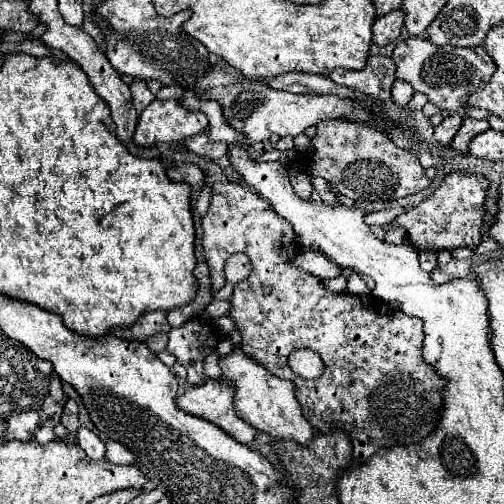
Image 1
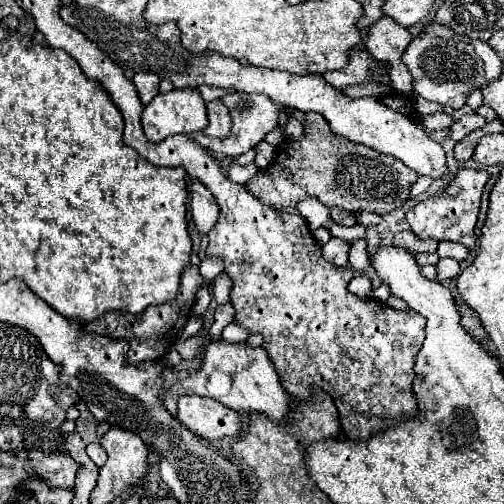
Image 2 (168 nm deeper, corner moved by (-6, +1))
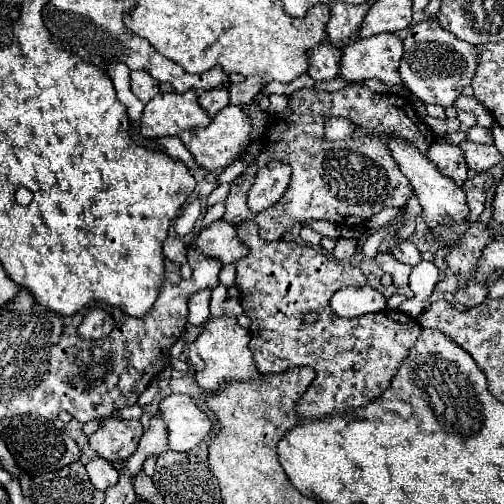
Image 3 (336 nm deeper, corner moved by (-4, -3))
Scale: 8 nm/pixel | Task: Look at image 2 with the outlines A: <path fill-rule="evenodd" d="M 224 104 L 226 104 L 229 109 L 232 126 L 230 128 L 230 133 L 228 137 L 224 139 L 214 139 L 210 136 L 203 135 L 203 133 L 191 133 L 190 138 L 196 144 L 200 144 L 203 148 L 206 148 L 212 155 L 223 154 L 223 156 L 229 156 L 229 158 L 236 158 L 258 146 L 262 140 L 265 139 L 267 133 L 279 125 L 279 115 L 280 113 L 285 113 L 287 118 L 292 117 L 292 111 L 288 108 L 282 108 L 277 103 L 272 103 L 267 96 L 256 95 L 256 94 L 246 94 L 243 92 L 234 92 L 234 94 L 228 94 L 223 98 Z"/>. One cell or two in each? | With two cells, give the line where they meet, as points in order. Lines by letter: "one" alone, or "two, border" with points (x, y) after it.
A: one

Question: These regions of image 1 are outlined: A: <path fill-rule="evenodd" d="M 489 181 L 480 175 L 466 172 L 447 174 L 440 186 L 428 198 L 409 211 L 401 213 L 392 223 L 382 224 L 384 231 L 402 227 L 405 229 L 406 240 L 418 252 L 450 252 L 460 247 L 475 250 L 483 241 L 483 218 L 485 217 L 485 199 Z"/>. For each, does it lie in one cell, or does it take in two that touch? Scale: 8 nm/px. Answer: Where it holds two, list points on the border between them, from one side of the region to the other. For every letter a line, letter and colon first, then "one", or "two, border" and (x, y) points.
A: one

